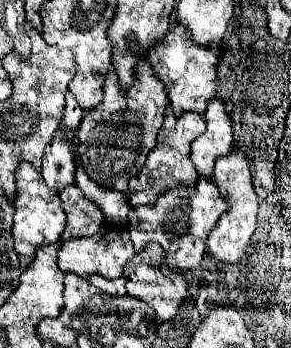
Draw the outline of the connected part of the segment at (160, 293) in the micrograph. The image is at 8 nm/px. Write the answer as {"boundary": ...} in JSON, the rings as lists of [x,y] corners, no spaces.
{"boundary":[[[148,243],[146,249],[132,259],[132,277],[130,277],[128,287],[126,287],[130,297],[146,301],[156,311],[156,323],[170,321],[176,315],[180,303],[186,299],[186,279],[184,279],[184,275],[178,273],[178,271],[172,271],[172,273],[164,275],[160,271],[160,261],[162,261],[160,245],[158,243]]]}

